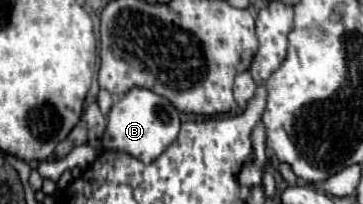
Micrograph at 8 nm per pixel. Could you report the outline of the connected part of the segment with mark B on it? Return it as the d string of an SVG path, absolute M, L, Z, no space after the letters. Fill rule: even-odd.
M131 88L109 112L109 124L101 146L105 150L119 150L135 156L137 160L149 164L177 138L179 134L179 112L177 108L163 96L147 90L147 88Z

